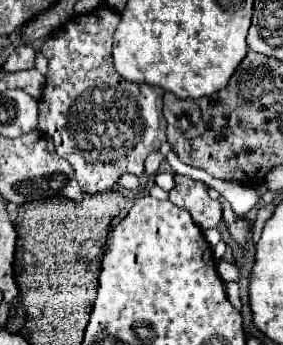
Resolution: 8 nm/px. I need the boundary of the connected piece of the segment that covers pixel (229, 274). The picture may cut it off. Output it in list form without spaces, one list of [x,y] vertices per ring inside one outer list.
[[[221,259],[217,261],[217,272],[223,281],[239,281],[239,267]]]

